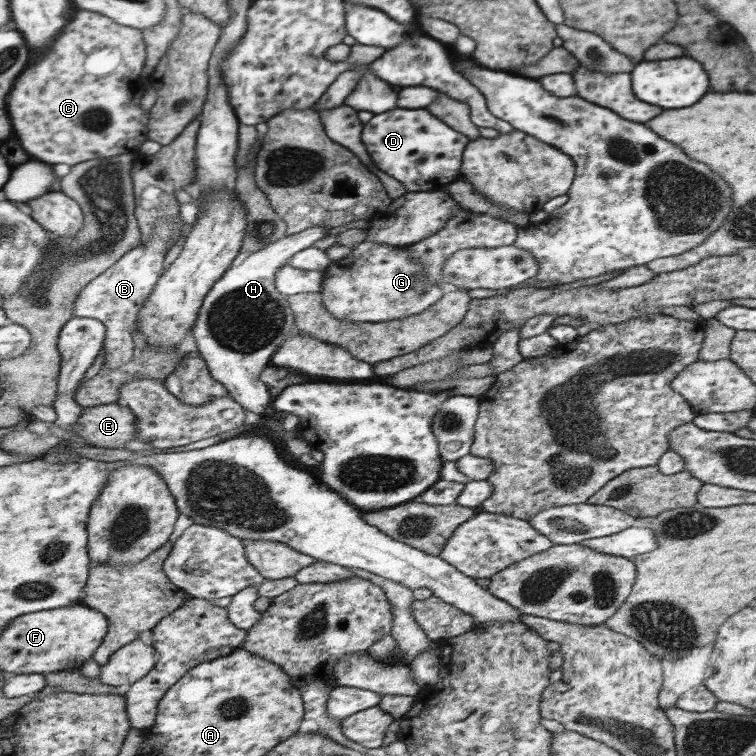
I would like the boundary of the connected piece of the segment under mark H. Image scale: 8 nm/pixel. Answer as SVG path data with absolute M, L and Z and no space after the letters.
M317 225L315 228L306 228L303 232L286 234L283 239L243 257L239 265L225 271L223 278L215 283L201 307L197 325L191 332L191 337L196 339L198 352L208 362L212 375L225 385L227 394L252 416L261 414L265 405L271 401L269 388L259 380L259 373L269 365L270 358L284 338L295 331L294 317L288 302L274 287L275 269L285 264L293 254L312 247L315 241L326 236L327 229L323 225Z

